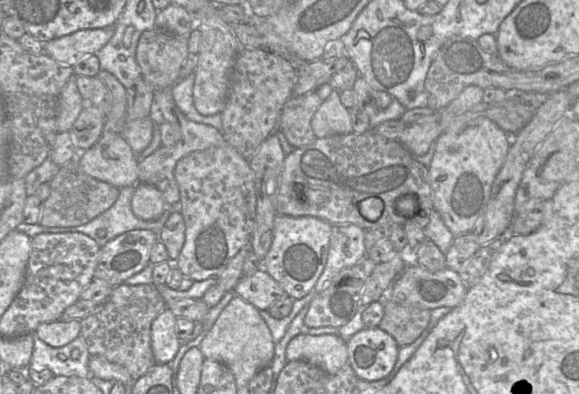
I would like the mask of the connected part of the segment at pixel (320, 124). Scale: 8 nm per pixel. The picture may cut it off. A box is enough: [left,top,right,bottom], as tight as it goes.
[311,92,353,138]

